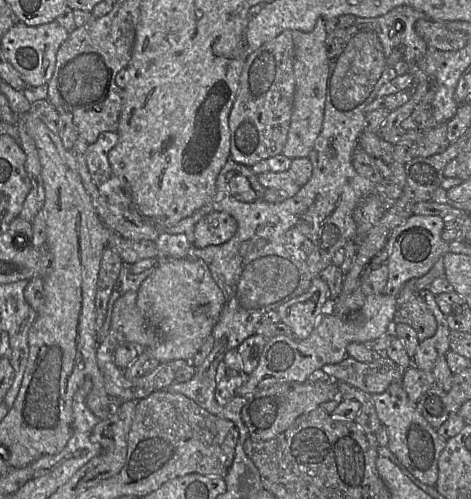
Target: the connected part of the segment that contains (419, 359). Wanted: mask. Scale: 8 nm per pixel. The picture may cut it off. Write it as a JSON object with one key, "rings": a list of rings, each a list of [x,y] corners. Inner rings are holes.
{"rings":[[[425,290],[422,293],[422,298],[435,317],[437,329],[431,338],[425,339],[419,343],[412,358],[412,366],[423,371],[432,371],[436,361],[450,351],[450,328],[444,314],[441,312],[436,302],[435,295],[429,290]]]}

